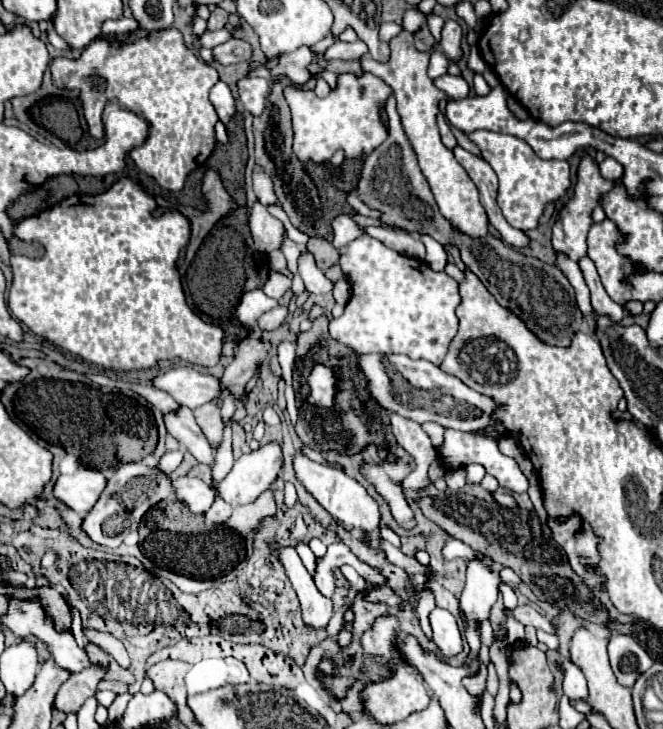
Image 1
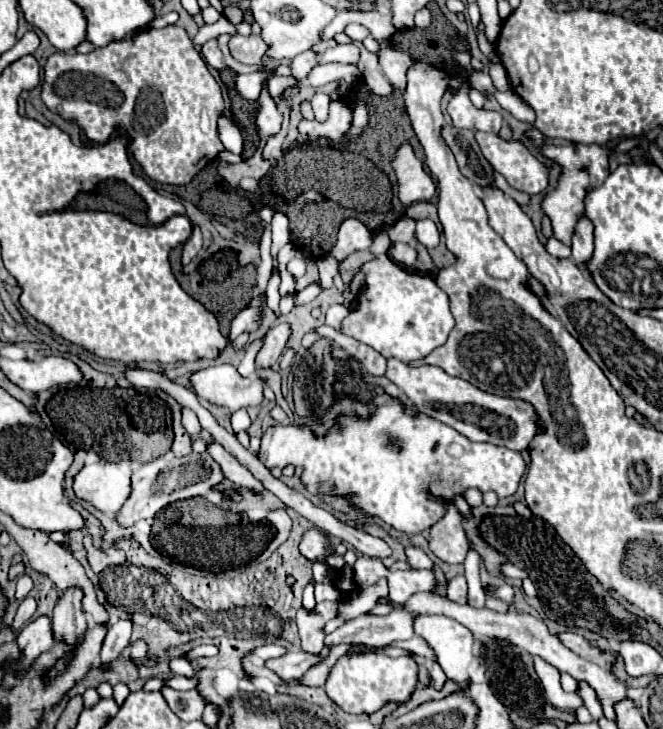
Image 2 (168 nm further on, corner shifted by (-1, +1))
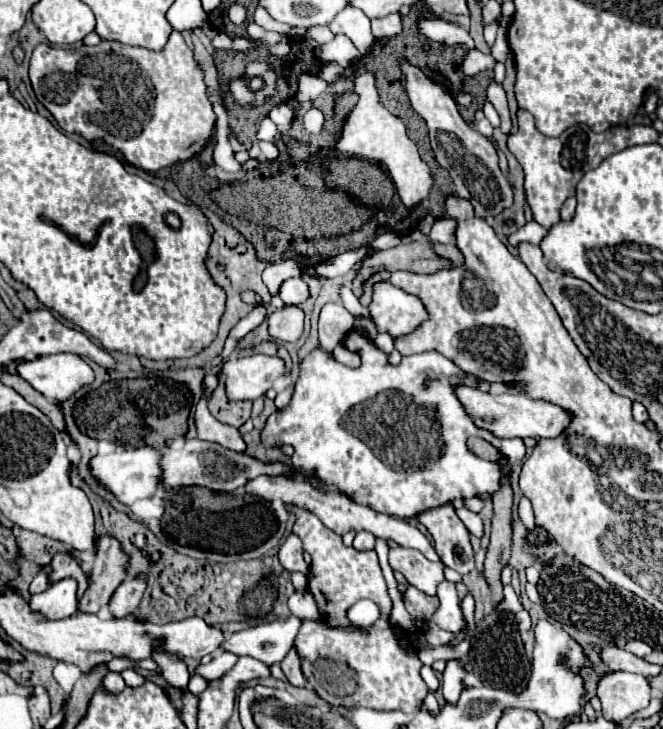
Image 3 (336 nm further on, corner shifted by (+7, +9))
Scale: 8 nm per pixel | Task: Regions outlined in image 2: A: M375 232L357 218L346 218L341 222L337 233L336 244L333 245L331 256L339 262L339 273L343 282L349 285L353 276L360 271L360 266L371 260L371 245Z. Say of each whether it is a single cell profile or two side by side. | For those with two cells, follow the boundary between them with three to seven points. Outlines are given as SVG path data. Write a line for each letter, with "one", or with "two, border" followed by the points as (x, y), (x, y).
A: two, border (369, 251), (356, 249), (339, 261)

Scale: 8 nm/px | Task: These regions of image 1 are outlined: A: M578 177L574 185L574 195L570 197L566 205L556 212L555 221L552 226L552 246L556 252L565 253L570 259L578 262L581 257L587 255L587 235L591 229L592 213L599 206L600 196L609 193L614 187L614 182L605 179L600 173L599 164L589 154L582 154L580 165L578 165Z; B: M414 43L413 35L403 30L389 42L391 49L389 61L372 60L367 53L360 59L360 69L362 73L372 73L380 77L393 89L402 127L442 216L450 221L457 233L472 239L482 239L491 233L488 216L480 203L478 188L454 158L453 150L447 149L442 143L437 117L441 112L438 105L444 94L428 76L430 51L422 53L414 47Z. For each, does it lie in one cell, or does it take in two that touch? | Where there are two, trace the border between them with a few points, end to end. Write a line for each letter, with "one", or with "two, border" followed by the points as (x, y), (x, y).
A: one
B: one

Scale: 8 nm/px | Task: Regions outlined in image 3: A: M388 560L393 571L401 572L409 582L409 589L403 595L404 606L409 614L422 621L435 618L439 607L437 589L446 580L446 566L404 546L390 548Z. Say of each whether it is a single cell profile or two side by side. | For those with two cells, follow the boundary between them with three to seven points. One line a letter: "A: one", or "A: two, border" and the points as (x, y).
A: two, border (410, 585), (414, 585), (428, 595), (436, 596)

